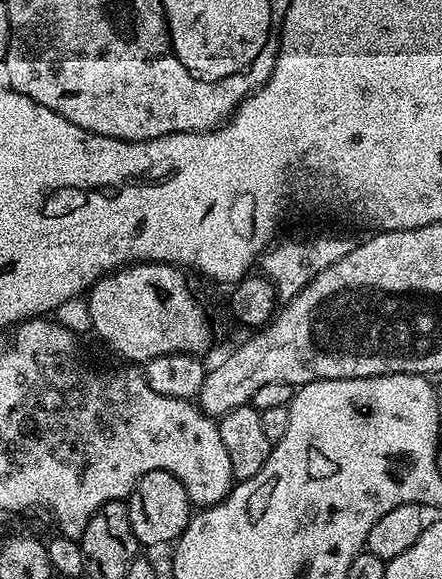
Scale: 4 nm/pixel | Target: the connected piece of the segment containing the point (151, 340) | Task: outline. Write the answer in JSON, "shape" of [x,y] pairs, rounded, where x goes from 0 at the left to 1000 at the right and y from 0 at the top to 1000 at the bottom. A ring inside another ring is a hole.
{"shape":[[[303,454],[224,480],[199,501],[201,554],[210,568],[292,627],[326,627],[360,613],[389,610],[462,611],[462,603],[482,589],[482,568],[473,547],[446,513],[419,494],[421,473],[403,459],[362,454]]]}

